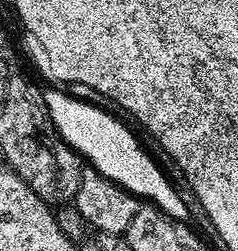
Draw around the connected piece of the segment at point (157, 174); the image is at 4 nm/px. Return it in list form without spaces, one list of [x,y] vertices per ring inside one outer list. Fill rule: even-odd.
[[[48,86],[44,88],[43,102],[54,122],[56,132],[59,133],[61,140],[64,140],[71,148],[91,166],[99,170],[104,177],[110,178],[118,185],[122,185],[128,192],[132,193],[139,199],[150,201],[155,207],[163,210],[167,216],[174,217],[176,220],[187,221],[188,206],[180,196],[179,192],[172,186],[163,170],[158,166],[157,162],[146,152],[145,148],[140,144],[139,140],[134,136],[133,132],[116,117],[112,116],[112,112],[102,109],[85,100],[71,96],[65,89]]]

